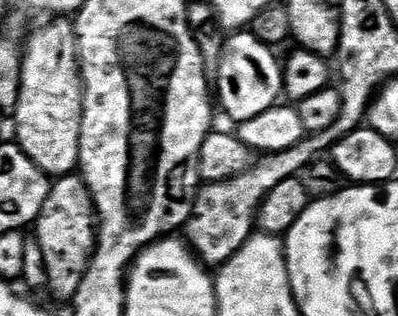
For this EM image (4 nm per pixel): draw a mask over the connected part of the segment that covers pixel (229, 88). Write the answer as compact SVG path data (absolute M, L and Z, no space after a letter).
M238 31L227 36L226 46L220 59L220 83L216 87L216 97L222 100L222 109L234 120L241 123L256 119L279 104L283 96L282 65L274 58L275 50L260 43L249 31Z

